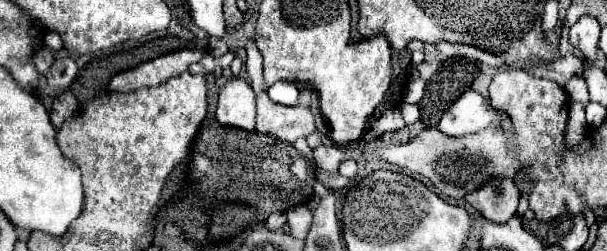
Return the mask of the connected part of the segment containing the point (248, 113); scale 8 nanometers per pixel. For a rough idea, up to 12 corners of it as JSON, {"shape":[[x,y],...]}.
{"shape":[[244,78],[220,88],[216,120],[254,130],[254,90]]}

